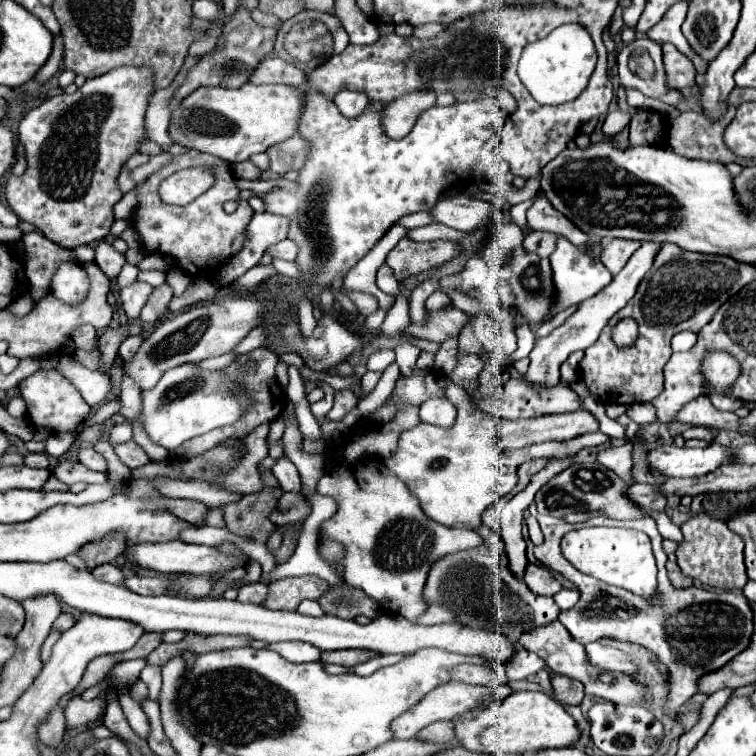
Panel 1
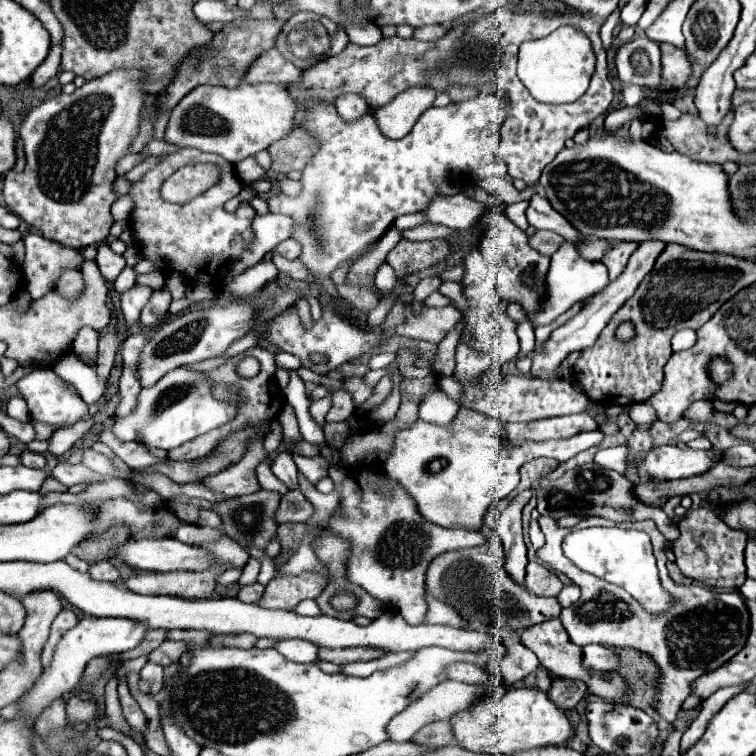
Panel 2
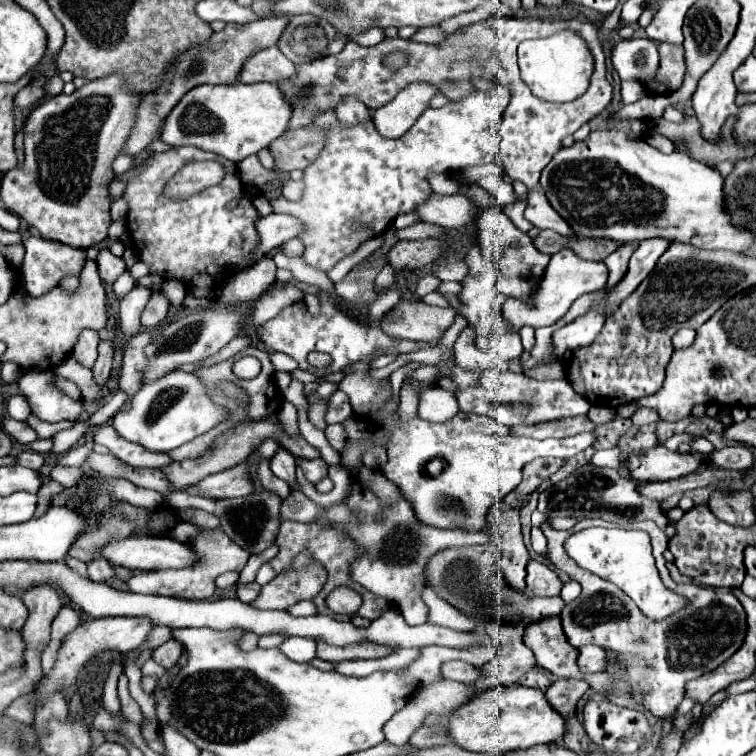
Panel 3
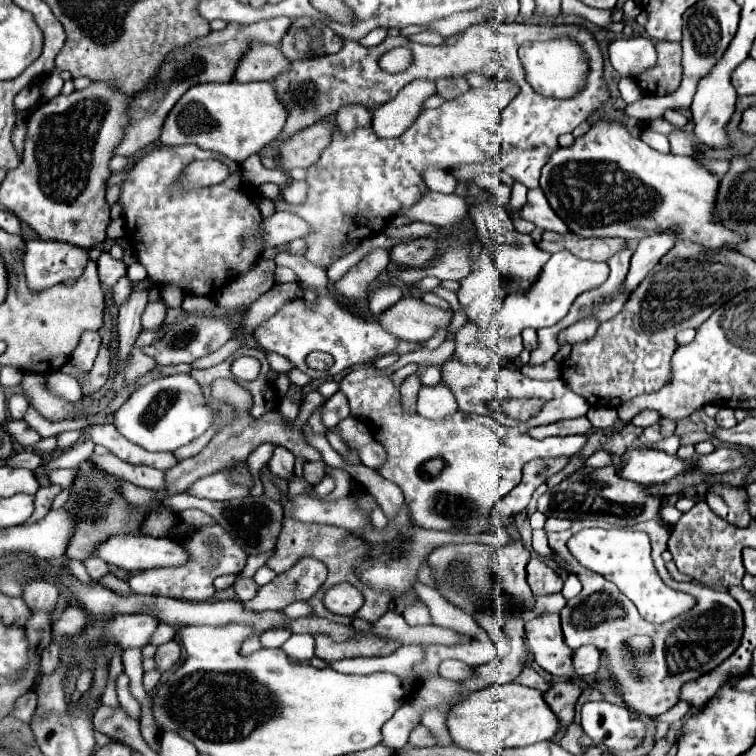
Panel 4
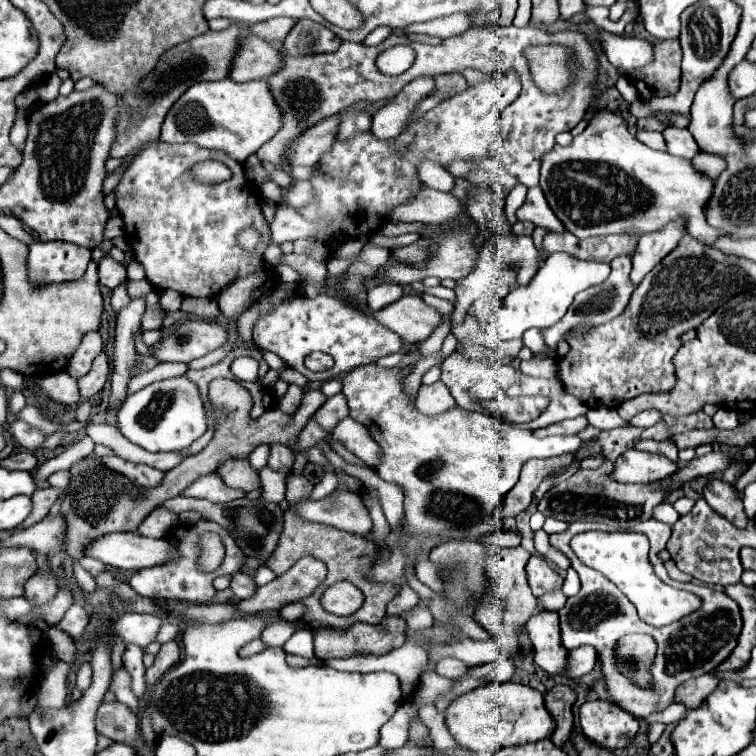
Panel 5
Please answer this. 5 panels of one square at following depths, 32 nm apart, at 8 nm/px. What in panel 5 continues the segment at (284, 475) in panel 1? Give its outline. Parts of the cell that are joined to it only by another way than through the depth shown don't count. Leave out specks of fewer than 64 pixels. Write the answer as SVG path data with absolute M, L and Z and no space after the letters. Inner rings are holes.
M272 444L268 466L272 470L280 470L284 474L290 474L292 472L292 464L294 464L294 452L290 448L282 446L282 444Z

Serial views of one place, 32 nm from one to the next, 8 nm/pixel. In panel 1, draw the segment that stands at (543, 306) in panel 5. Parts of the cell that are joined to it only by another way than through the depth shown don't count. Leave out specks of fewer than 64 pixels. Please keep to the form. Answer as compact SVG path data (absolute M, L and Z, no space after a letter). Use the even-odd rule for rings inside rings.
M564 236L558 238L556 250L550 254L550 262L552 262L552 270L554 270L554 286L556 286L556 304L554 304L554 314L568 308L568 306L576 306L586 298L592 298L594 294L598 294L602 288L606 288L612 282L612 274L604 268L604 264L598 258L588 256L584 250L576 248L574 244L570 244Z

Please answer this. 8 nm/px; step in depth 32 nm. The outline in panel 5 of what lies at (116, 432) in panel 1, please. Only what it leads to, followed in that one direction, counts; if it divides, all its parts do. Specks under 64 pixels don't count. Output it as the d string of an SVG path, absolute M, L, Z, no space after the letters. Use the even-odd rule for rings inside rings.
M188 376L166 378L160 382L152 382L146 388L134 392L120 406L118 430L134 444L142 446L148 452L170 452L190 446L196 438L200 438L208 428L208 416L198 392L198 386Z

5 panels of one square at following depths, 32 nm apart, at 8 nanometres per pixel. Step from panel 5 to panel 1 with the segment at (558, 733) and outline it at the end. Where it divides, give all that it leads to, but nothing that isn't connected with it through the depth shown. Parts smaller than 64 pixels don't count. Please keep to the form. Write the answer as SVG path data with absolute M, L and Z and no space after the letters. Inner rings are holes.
M550 672L550 684L554 688L554 696L560 704L576 706L584 698L584 686L578 680L572 680L568 676L560 676Z

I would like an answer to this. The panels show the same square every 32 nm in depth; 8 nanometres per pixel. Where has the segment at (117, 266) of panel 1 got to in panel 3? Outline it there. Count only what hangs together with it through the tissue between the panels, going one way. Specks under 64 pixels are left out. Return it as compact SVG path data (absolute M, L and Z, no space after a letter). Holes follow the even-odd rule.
M102 248L98 258L96 258L96 264L98 264L98 270L100 270L100 276L106 284L114 284L116 278L126 270L126 264L122 258L114 256L108 248Z

